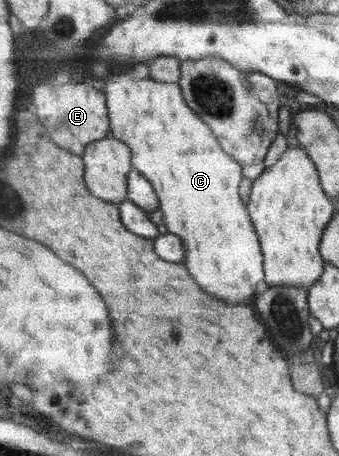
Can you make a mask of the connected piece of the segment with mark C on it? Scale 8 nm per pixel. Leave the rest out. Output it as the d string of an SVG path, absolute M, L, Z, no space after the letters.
M132 67L112 69L104 87L104 94L107 95L109 117L111 118L112 127L110 135L127 143L127 145L131 147L133 169L138 170L144 175L148 181L152 183L152 187L155 188L160 199L159 208L163 213L163 223L168 233L175 234L182 238L185 250L187 250L183 263L188 266L188 270L192 272L192 276L196 278L196 282L200 282L200 286L204 288L204 291L210 293L210 295L214 295L216 298L220 298L228 303L240 304L240 300L246 302L248 298L254 296L258 284L260 284L262 280L265 280L265 258L259 235L256 234L254 224L252 224L251 214L247 209L247 205L244 204L243 199L240 197L240 186L244 178L242 165L230 154L227 154L227 151L225 151L219 143L219 139L211 129L211 126L208 126L208 123L204 122L204 119L200 118L200 115L196 114L196 111L192 110L191 106L188 106L179 83L156 82L154 78L149 78L148 76L143 79L136 79L132 76L131 70Z

